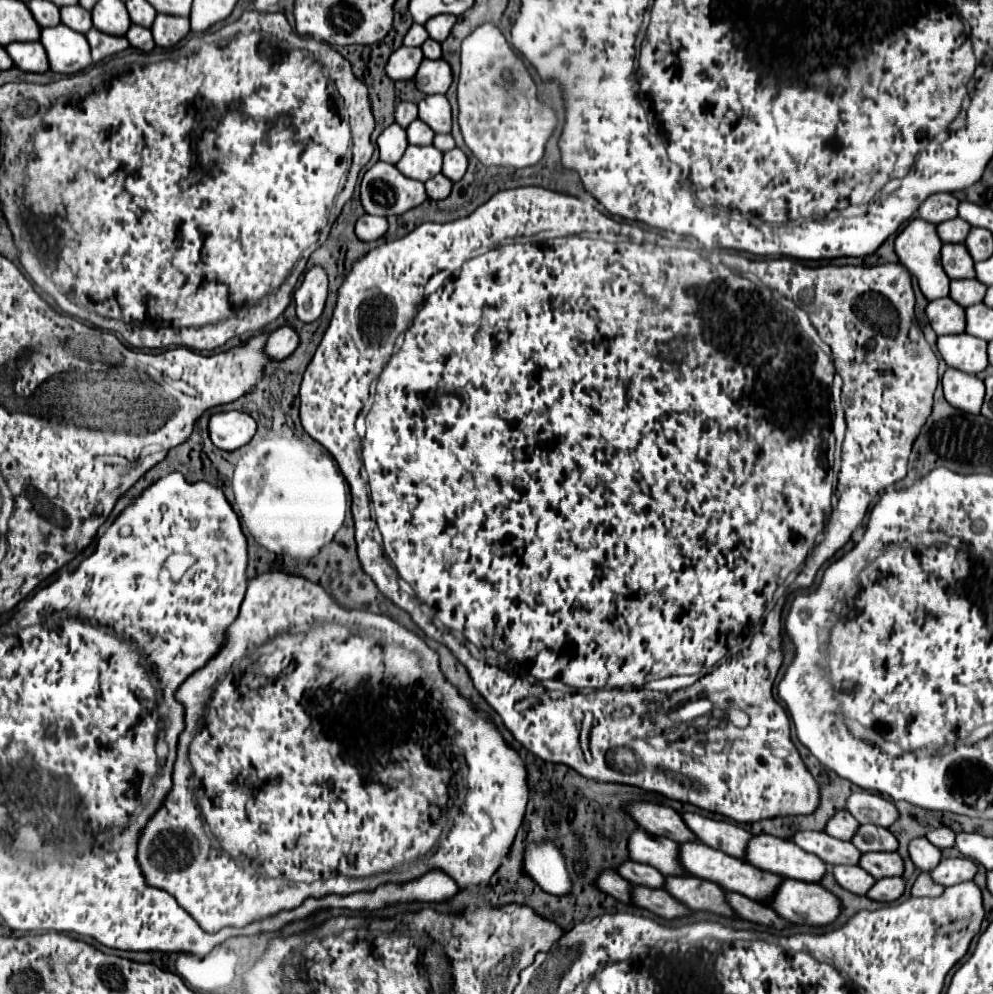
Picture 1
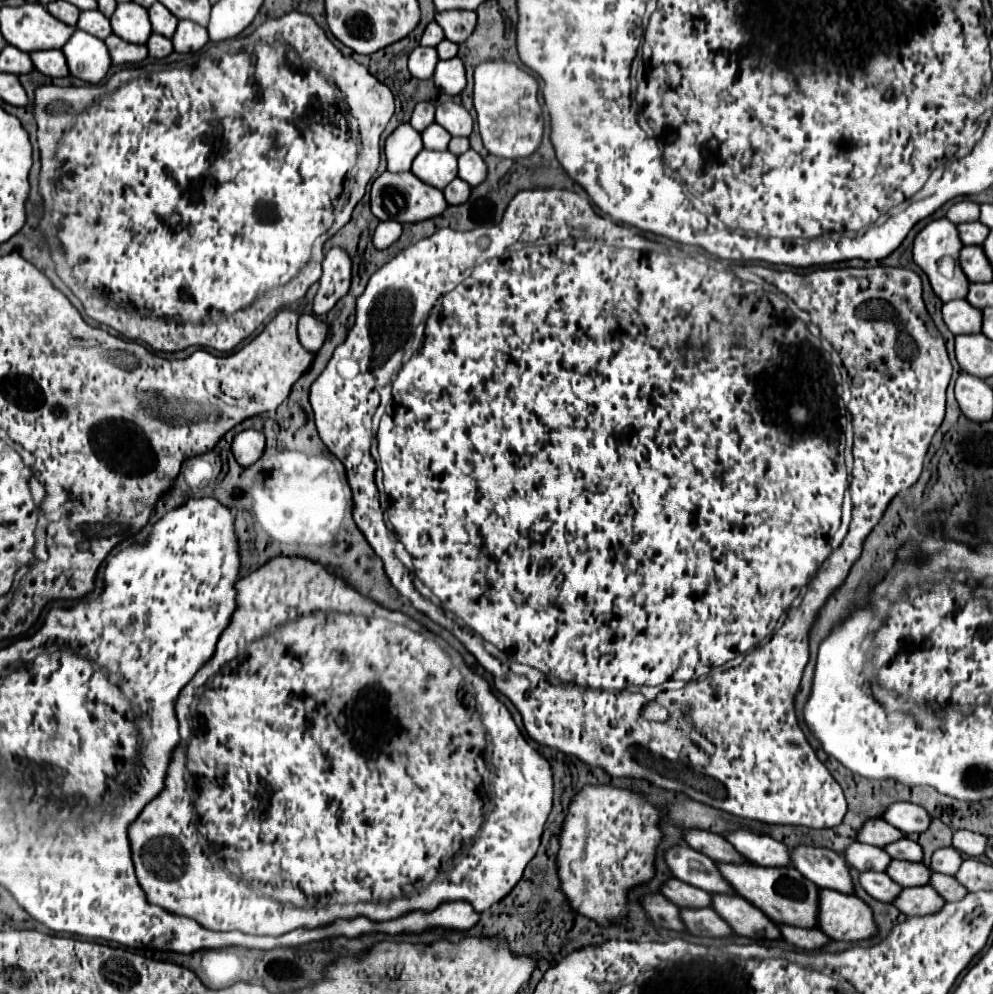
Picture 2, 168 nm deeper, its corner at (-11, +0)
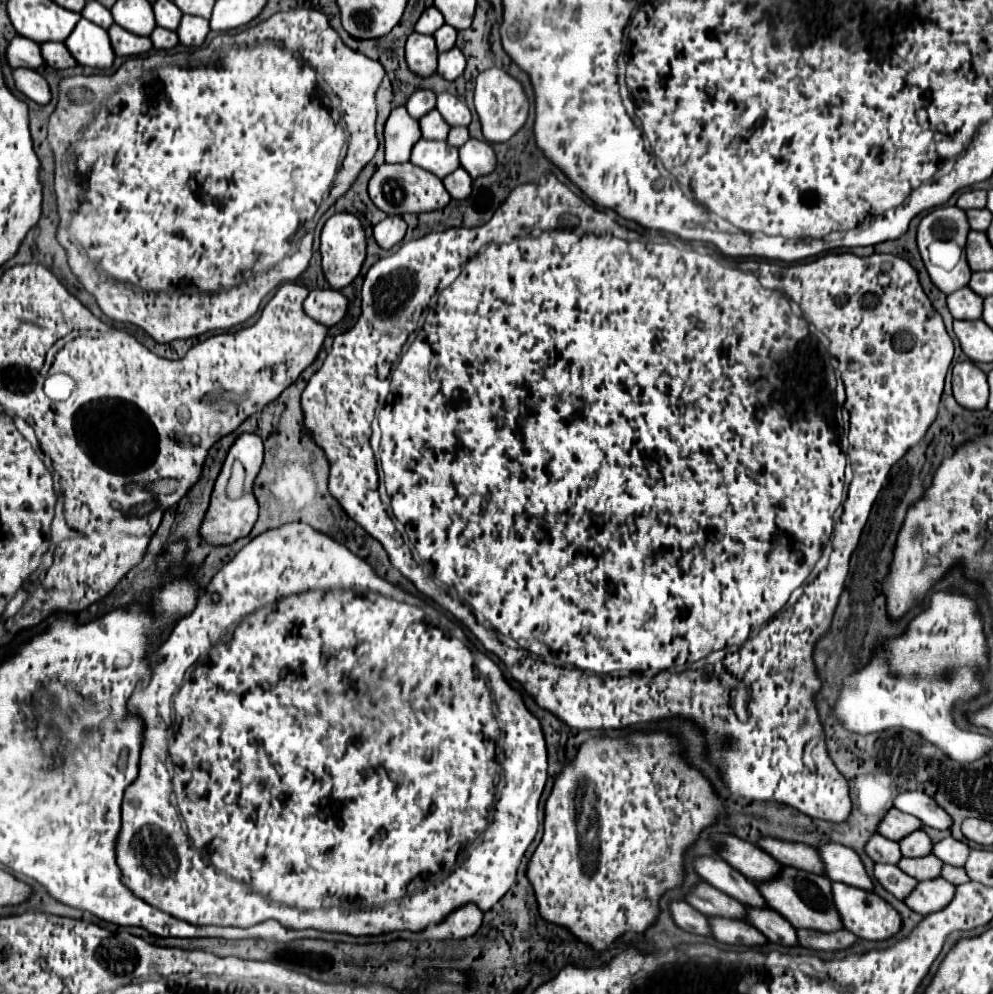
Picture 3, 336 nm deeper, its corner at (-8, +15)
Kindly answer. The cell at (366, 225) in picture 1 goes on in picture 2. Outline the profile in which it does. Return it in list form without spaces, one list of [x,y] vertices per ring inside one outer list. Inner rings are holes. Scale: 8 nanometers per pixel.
[[[380,221],[376,231],[374,231],[374,247],[376,249],[386,249],[390,247],[398,237],[402,235],[402,225],[398,221]]]

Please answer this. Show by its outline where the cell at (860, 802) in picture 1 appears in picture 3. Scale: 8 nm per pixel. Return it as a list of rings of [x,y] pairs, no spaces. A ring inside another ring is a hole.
[[[923,792],[899,794],[895,800],[895,808],[899,808],[901,812],[917,816],[919,820],[923,820],[925,826],[931,826],[937,830],[949,830],[953,824],[951,816],[945,810],[941,810],[937,806],[937,802]]]

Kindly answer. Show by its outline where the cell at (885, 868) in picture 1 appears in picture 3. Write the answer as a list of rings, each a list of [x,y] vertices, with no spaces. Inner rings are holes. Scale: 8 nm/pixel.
[[[929,854],[929,856],[923,856],[923,858],[901,858],[899,868],[905,874],[923,882],[923,880],[939,878],[943,864],[941,864],[941,860],[937,860],[937,856]]]

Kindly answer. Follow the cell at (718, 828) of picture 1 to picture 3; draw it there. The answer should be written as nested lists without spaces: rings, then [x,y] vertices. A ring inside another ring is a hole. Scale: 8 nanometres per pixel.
[[[761,838],[759,848],[769,852],[783,866],[789,864],[793,868],[805,868],[805,872],[825,874],[825,868],[821,868],[821,860],[817,860],[817,848],[813,846],[783,842],[775,838]]]

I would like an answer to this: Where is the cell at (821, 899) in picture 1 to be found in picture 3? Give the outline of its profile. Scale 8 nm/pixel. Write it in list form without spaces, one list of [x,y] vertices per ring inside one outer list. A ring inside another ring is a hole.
[[[833,882],[833,898],[835,898],[837,910],[841,914],[841,920],[845,924],[845,930],[857,934],[859,938],[883,942],[901,930],[901,924],[903,924],[901,916],[895,912],[895,908],[889,902],[885,902],[875,892],[865,892],[861,888],[853,888],[853,886],[847,886],[841,882]]]

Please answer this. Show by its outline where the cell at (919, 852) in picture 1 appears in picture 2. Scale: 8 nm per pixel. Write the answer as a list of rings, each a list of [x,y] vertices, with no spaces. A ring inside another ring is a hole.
[[[942,847],[932,855],[932,871],[954,875],[962,863],[962,855],[954,847]]]

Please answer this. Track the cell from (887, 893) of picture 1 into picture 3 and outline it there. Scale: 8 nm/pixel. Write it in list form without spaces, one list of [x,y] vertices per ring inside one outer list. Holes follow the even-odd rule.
[[[943,878],[925,880],[925,882],[917,884],[917,888],[911,892],[911,896],[905,900],[905,904],[911,910],[915,910],[917,914],[927,916],[929,912],[937,912],[945,904],[949,904],[949,900],[955,896],[955,890],[957,890],[957,886],[949,884]]]

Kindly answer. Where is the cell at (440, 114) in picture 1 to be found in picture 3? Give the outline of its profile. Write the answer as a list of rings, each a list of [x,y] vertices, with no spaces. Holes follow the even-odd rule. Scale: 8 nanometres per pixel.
[[[439,94],[437,96],[437,110],[441,112],[441,116],[445,118],[445,122],[449,126],[469,126],[471,122],[471,112],[467,108],[467,104],[459,98],[455,98],[453,94]]]

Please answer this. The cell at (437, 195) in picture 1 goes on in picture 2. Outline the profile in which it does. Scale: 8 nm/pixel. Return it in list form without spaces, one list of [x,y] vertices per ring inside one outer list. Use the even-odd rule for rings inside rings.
[[[456,177],[448,187],[442,189],[442,193],[444,193],[448,205],[460,205],[460,203],[464,203],[468,199],[470,185],[466,181],[462,181],[462,179]]]

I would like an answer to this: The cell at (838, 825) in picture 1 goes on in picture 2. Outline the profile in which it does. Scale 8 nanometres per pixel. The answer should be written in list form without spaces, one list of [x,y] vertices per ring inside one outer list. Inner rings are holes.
[[[866,819],[864,825],[860,827],[860,831],[856,833],[856,841],[860,843],[868,843],[868,845],[876,845],[876,847],[884,847],[896,839],[904,837],[902,831],[898,831],[896,827],[884,823],[882,819]]]

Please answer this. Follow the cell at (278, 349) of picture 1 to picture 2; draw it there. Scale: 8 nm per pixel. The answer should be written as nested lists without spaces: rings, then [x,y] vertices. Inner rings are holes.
[[[302,315],[298,321],[298,337],[304,349],[316,353],[326,339],[326,325],[314,315]]]

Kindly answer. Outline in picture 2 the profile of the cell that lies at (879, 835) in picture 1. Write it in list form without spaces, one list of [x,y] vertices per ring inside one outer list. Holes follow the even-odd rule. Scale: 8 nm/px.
[[[902,837],[894,843],[888,843],[884,847],[884,851],[892,857],[892,859],[904,859],[904,861],[922,861],[922,847],[918,843],[914,843],[908,837]]]

